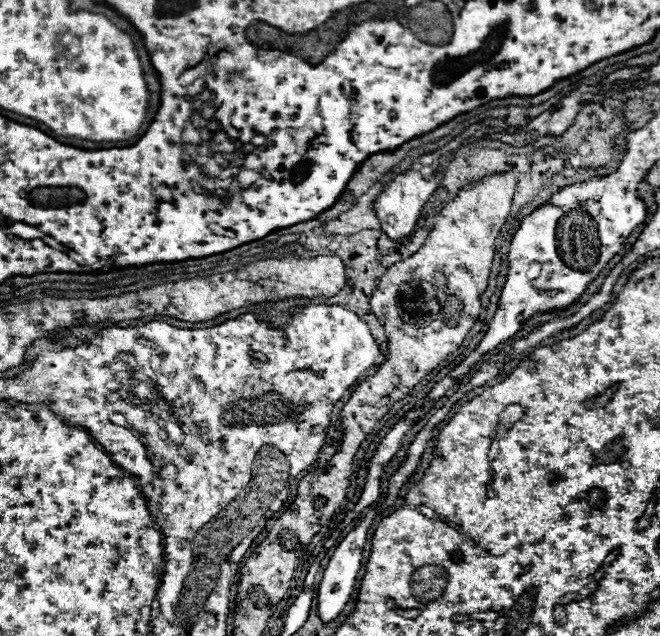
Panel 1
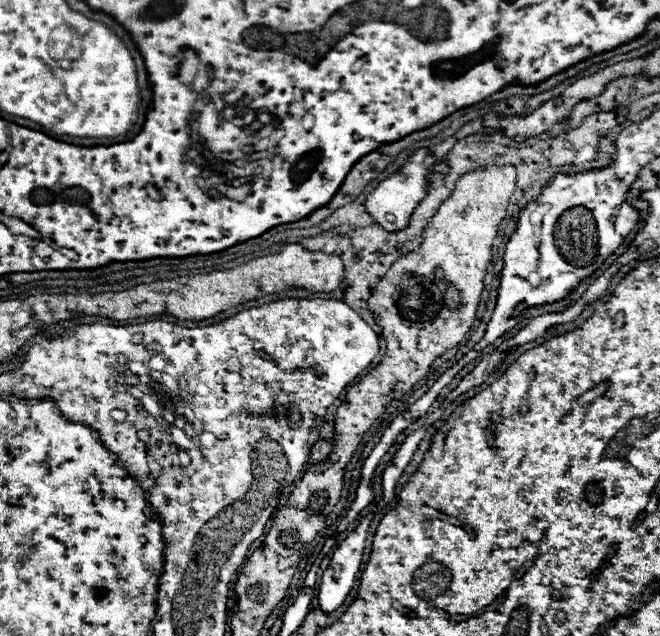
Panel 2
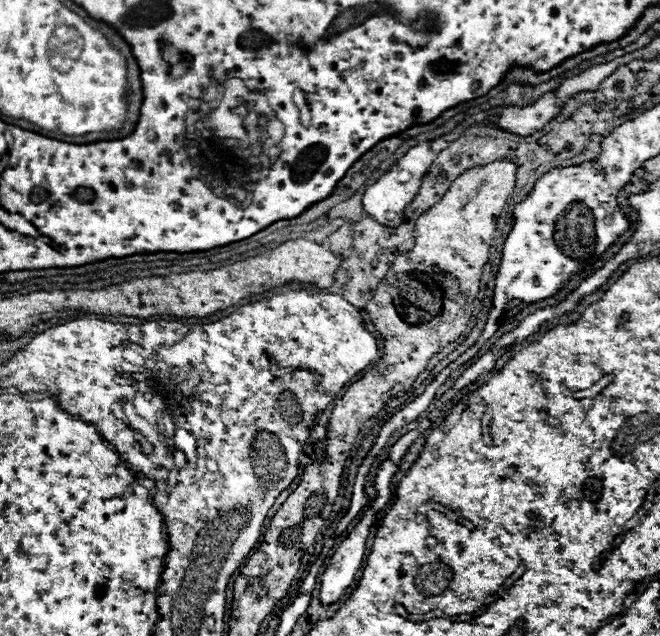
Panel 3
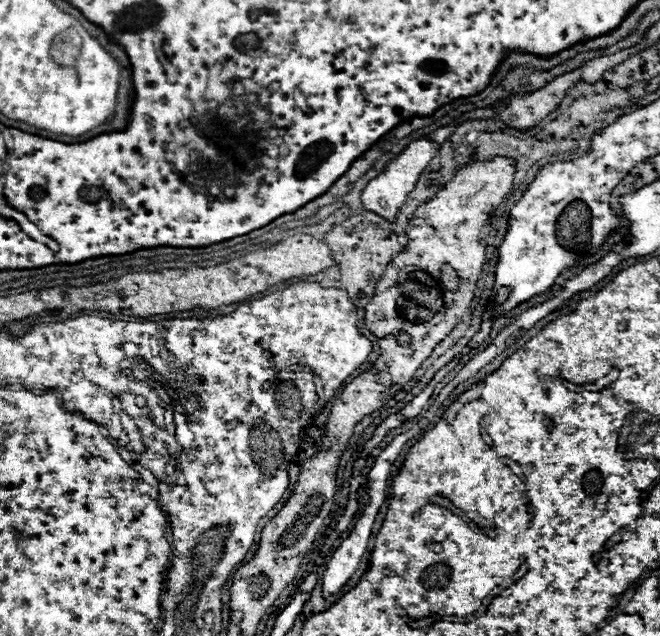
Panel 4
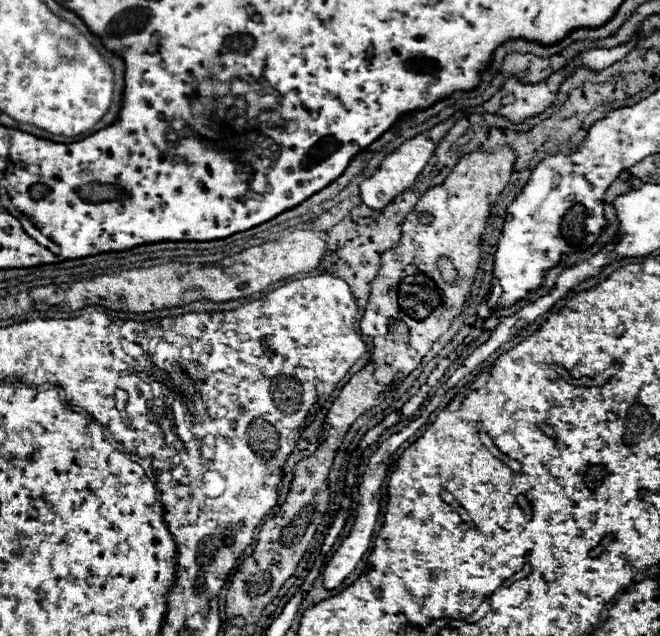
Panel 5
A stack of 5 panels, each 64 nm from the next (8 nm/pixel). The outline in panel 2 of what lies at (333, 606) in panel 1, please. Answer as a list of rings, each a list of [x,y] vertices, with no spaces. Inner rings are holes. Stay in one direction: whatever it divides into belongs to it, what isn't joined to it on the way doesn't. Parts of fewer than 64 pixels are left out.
[[[370,513],[360,520],[358,528],[350,532],[348,538],[334,550],[330,566],[322,574],[322,582],[318,588],[318,602],[324,614],[332,614],[334,610],[338,610],[352,590],[362,566],[364,542],[372,518],[373,513]]]

